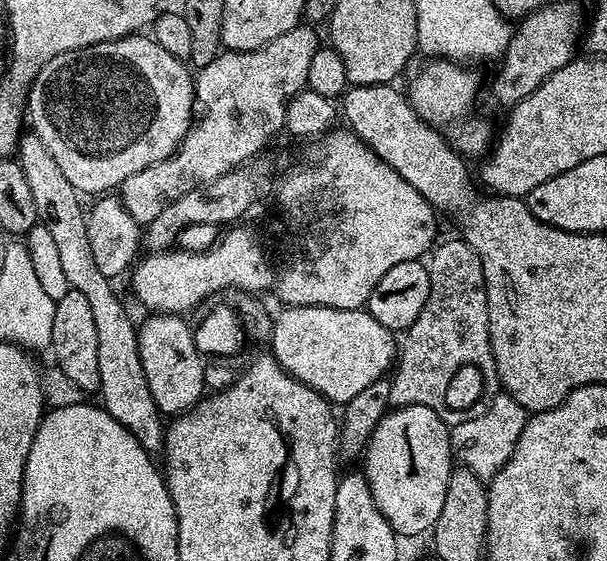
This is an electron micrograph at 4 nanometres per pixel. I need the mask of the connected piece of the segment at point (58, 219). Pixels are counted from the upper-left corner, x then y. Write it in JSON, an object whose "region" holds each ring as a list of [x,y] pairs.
{"region":[[[33,130],[24,131],[20,135],[17,159],[21,170],[25,170],[25,182],[29,182],[29,191],[33,194],[33,203],[37,206],[38,223],[41,228],[43,224],[52,246],[55,247],[55,256],[59,259],[59,268],[63,271],[64,278],[71,283],[68,285],[74,291],[85,294],[85,299],[89,301],[89,306],[93,309],[93,323],[97,326],[97,370],[101,374],[98,395],[103,396],[102,407],[106,408],[110,416],[117,418],[117,422],[121,422],[121,426],[125,426],[125,430],[129,430],[129,434],[133,434],[133,438],[137,438],[137,442],[141,442],[141,446],[146,452],[158,453],[163,447],[165,420],[153,394],[149,394],[149,386],[145,382],[145,370],[141,370],[137,324],[136,321],[131,321],[126,306],[119,301],[119,296],[115,293],[114,286],[111,285],[114,283],[105,274],[101,274],[101,270],[93,259],[93,253],[89,247],[85,204],[83,208],[82,202],[79,201],[82,200],[81,193],[71,185],[69,178],[65,178],[65,173],[61,171],[61,166],[57,166],[53,154],[49,154],[49,150],[45,150],[45,142],[41,142],[41,138]]]}

